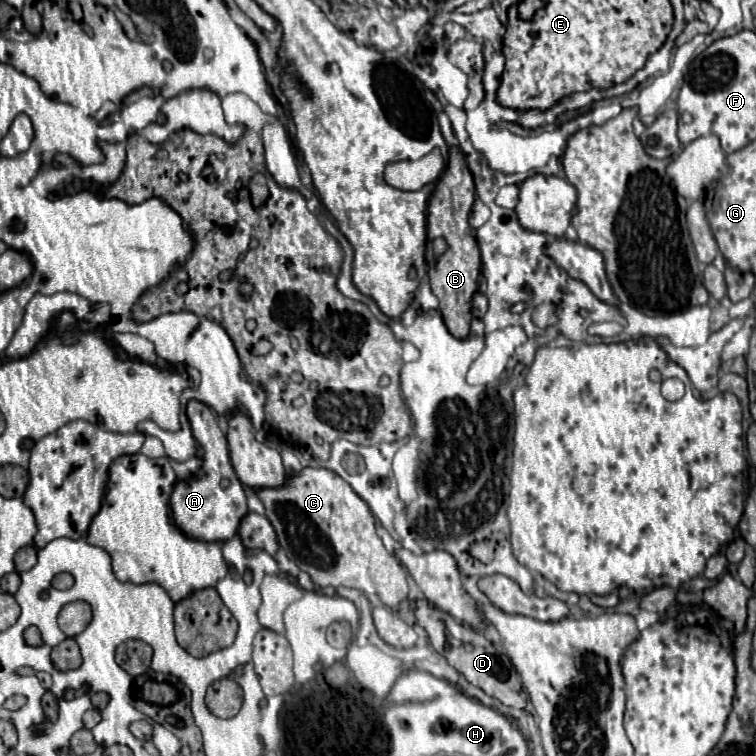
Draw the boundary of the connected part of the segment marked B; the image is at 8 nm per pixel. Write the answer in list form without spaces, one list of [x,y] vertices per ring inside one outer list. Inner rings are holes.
[[[452,149],[448,167],[446,167],[444,175],[440,177],[436,191],[430,197],[430,205],[428,205],[428,253],[426,253],[426,261],[428,261],[430,287],[432,287],[432,293],[440,301],[440,313],[444,317],[444,323],[446,323],[448,331],[458,339],[466,339],[470,335],[472,297],[478,291],[478,279],[480,279],[480,271],[482,271],[480,249],[478,249],[476,237],[474,237],[472,227],[470,227],[470,213],[474,207],[474,199],[476,199],[474,179],[472,179],[468,165],[466,165],[466,159],[462,153],[456,153]],[[436,237],[444,237],[450,245],[450,249],[440,257],[434,257],[434,253],[432,253],[432,241]]]

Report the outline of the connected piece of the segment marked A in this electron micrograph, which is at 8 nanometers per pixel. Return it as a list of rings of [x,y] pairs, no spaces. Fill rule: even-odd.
[[[190,401],[186,407],[186,415],[190,419],[192,433],[204,455],[202,455],[200,473],[194,475],[192,479],[178,481],[174,487],[174,495],[170,497],[174,523],[178,523],[178,527],[182,527],[182,531],[186,531],[186,535],[194,539],[206,539],[206,541],[232,539],[238,535],[238,527],[248,513],[248,505],[246,505],[244,487],[230,461],[228,441],[220,431],[214,413],[204,403]]]

